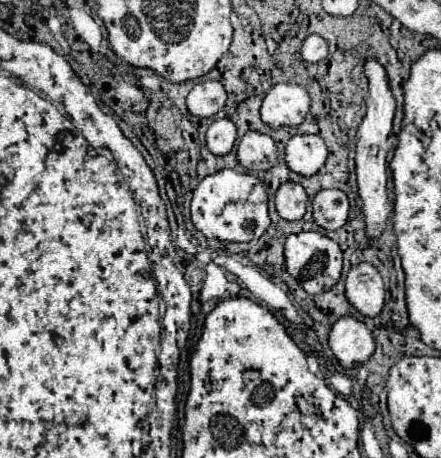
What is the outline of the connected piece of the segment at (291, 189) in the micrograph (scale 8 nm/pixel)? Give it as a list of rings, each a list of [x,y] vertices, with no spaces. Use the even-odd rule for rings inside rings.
[[[284,182],[276,192],[276,210],[284,220],[300,220],[306,212],[308,194],[298,182]]]

